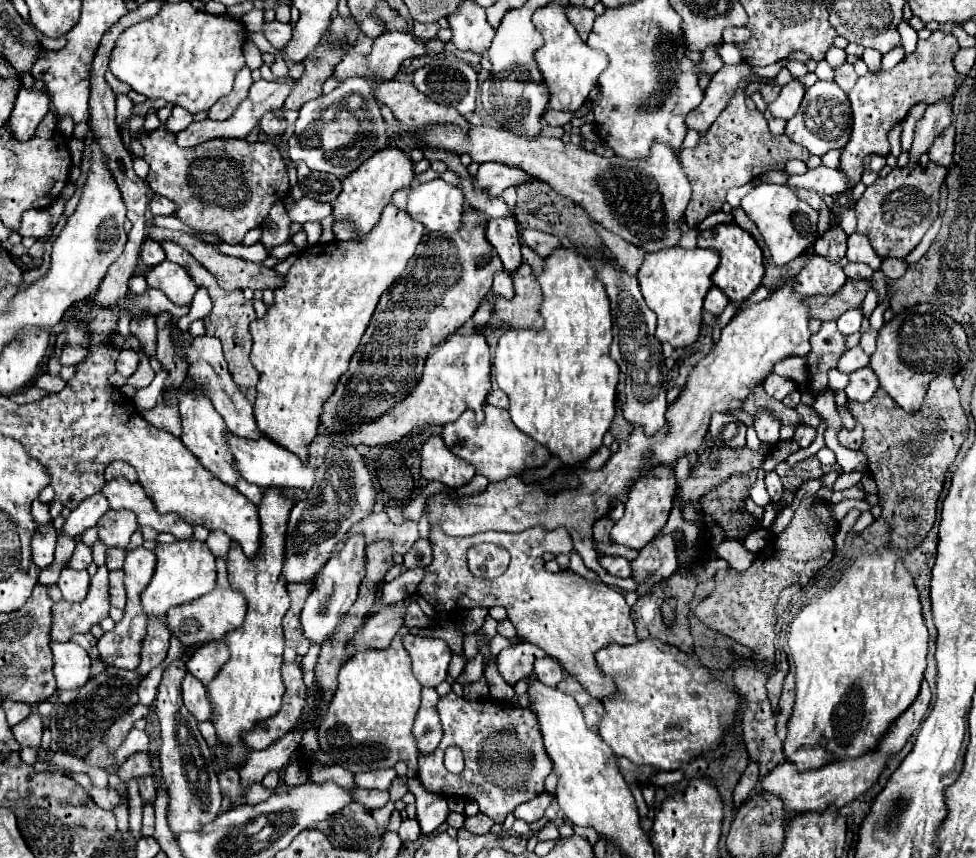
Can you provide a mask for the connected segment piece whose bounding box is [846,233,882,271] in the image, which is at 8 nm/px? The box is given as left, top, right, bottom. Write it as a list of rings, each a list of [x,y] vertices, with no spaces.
[[[852,233],[848,237],[848,253],[846,253],[846,257],[848,257],[848,261],[866,263],[868,267],[874,267],[874,271],[878,271],[880,265],[882,265],[882,257],[876,255],[876,251],[870,247],[870,241],[860,233]]]

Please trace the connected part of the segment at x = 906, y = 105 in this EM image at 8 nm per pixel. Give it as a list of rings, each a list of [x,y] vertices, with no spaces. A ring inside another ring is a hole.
[[[934,31],[930,39],[918,41],[918,47],[912,55],[904,57],[892,71],[880,71],[880,73],[868,73],[858,79],[852,91],[848,93],[850,103],[852,103],[852,115],[854,115],[854,127],[852,127],[852,137],[848,145],[842,149],[840,155],[840,169],[848,177],[848,189],[840,193],[836,199],[838,209],[850,209],[850,191],[854,185],[860,181],[860,175],[864,171],[864,157],[870,153],[878,155],[888,155],[890,145],[888,145],[888,131],[900,123],[906,113],[910,111],[912,105],[916,103],[934,103],[944,97],[952,97],[958,89],[958,73],[952,65],[952,57],[958,51],[958,43],[950,33],[944,31]]]

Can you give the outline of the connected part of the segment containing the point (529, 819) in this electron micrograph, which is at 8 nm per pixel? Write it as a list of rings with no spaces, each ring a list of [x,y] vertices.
[[[544,791],[544,793],[538,795],[536,799],[532,799],[532,801],[524,803],[524,805],[516,807],[514,815],[516,815],[518,819],[524,819],[526,823],[534,823],[534,821],[538,821],[538,819],[544,817],[544,811],[548,809],[548,805],[550,805],[552,801],[554,801],[554,795]]]

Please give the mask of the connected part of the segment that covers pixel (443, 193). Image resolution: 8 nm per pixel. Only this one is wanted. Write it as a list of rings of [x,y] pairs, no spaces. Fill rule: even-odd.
[[[434,179],[430,183],[414,183],[406,211],[428,231],[454,233],[462,227],[462,205],[464,193],[458,187]]]

